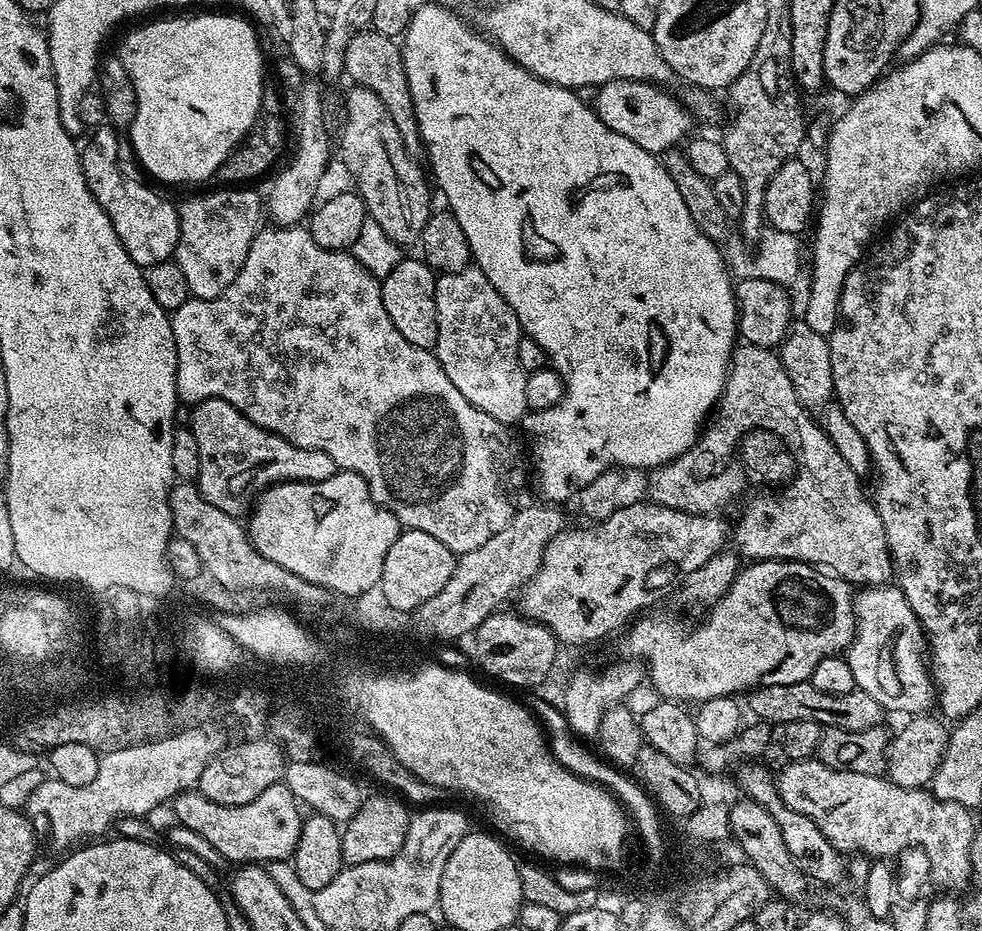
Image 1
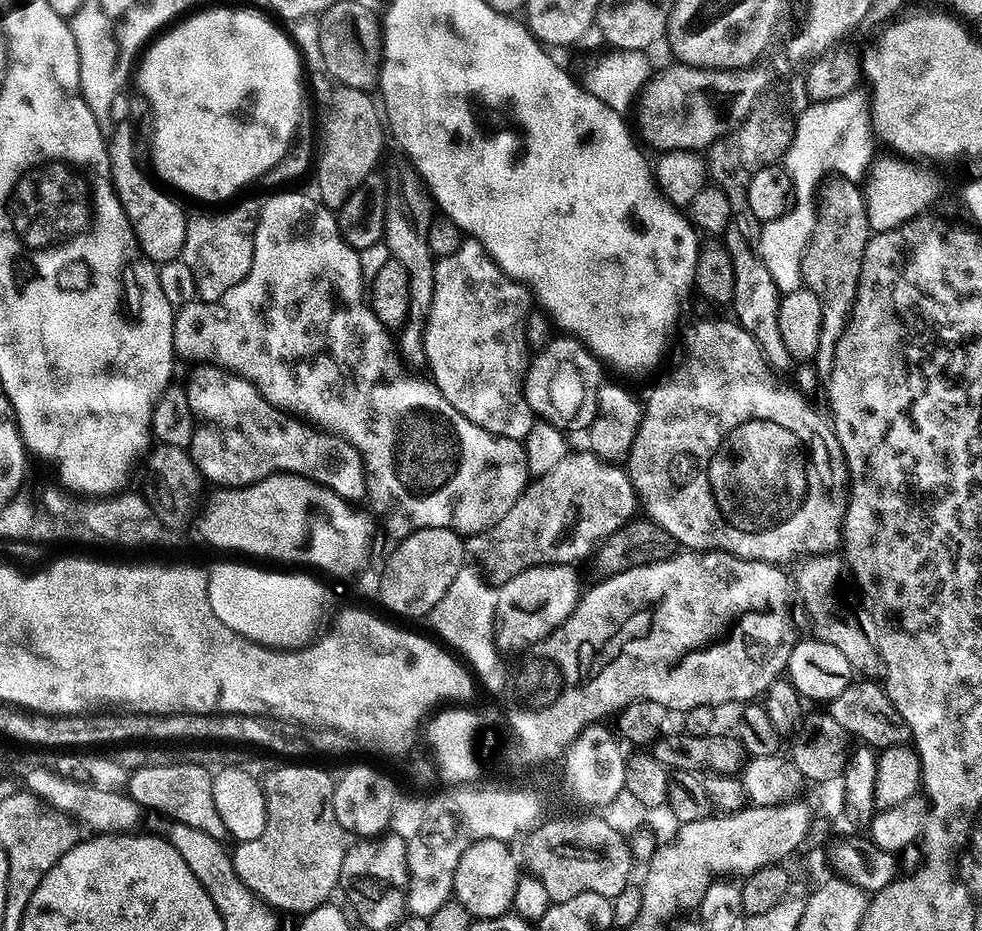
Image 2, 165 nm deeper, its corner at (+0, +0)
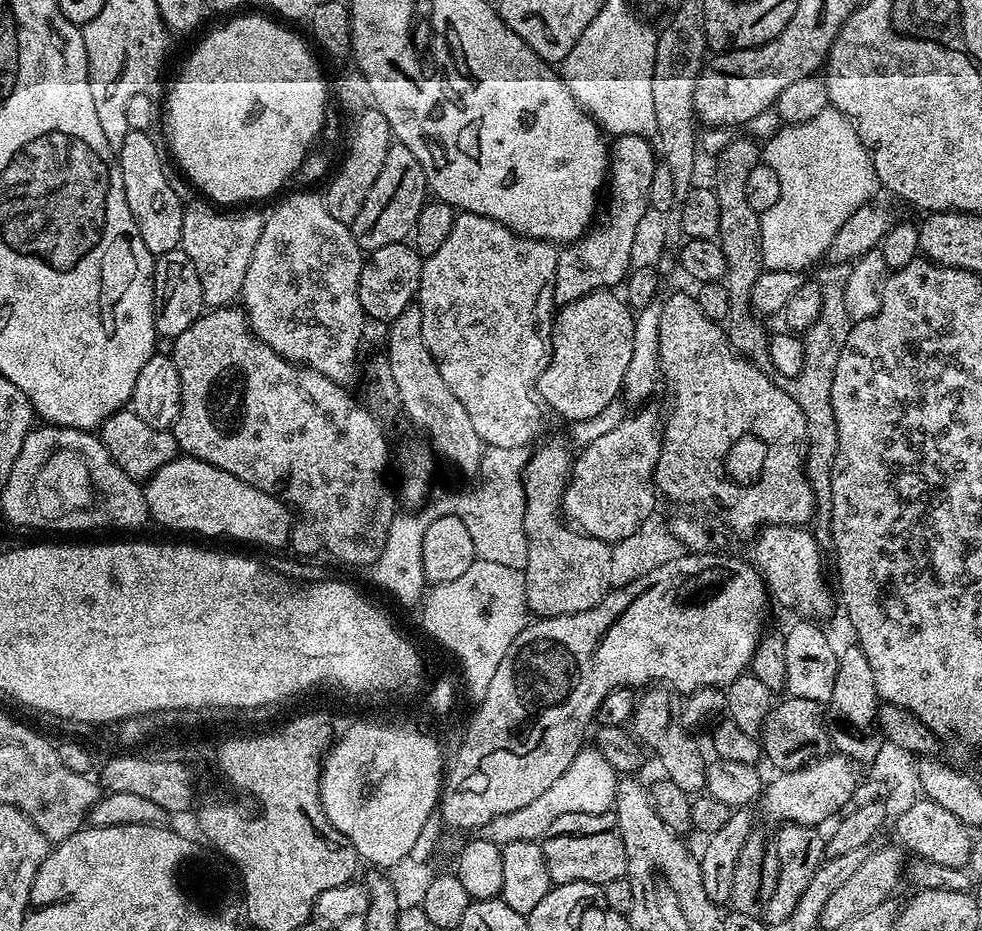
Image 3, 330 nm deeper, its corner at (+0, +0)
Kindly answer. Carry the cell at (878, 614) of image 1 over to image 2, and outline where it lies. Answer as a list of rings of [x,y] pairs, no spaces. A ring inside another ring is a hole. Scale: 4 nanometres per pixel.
[[[829,554],[826,556],[815,556],[808,558],[803,561],[804,564],[800,568],[800,573],[794,576],[794,584],[798,589],[798,594],[804,598],[805,602],[808,603],[808,614],[812,618],[812,624],[816,627],[814,632],[815,639],[821,640],[822,642],[830,642],[830,646],[835,646],[842,655],[846,658],[846,662],[850,662],[850,666],[857,673],[860,674],[872,674],[872,671],[881,667],[880,654],[876,651],[876,645],[873,637],[866,629],[860,625],[860,620],[856,617],[856,612],[839,596],[838,593],[844,588],[844,576],[846,580],[846,564],[839,555]]]

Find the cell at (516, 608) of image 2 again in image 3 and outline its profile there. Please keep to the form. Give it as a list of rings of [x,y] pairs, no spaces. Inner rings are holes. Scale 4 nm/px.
[[[546,444],[531,453],[523,472],[524,530],[529,544],[523,568],[525,598],[527,607],[531,611],[533,608],[535,615],[540,618],[567,616],[569,612],[592,608],[610,588],[612,550],[609,541],[587,536],[585,532],[569,526],[560,513],[563,487],[573,459],[573,453],[568,453],[566,445]]]

